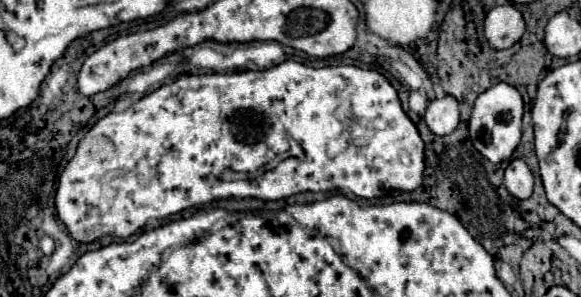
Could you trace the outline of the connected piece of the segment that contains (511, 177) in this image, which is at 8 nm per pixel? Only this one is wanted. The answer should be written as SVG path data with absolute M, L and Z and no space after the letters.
M512 159L510 165L506 167L506 189L518 197L518 199L528 199L532 195L534 187L534 177L524 159Z

